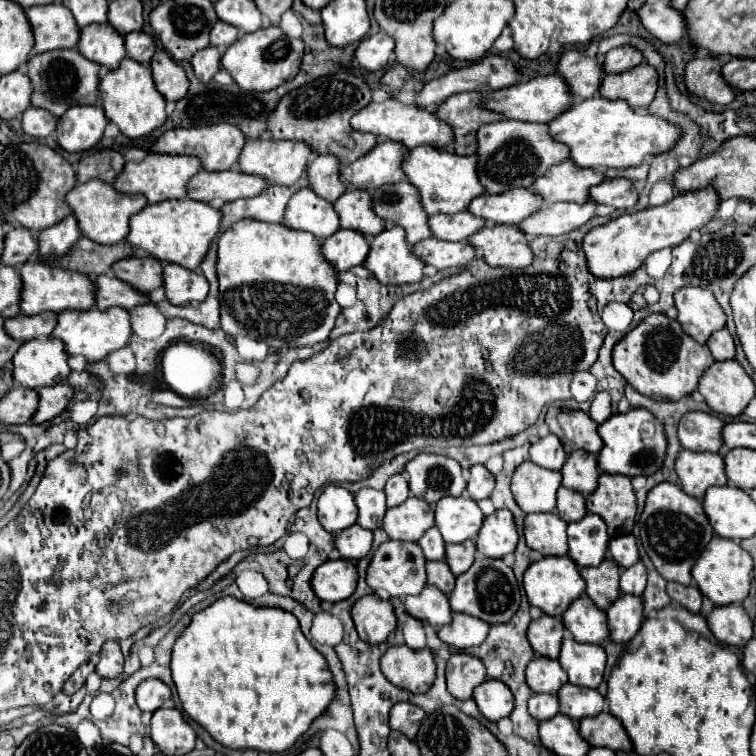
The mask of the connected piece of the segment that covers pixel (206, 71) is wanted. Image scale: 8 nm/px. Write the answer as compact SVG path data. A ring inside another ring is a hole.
M212 46L196 52L196 56L190 60L194 74L200 82L210 82L212 76L220 70L220 52Z

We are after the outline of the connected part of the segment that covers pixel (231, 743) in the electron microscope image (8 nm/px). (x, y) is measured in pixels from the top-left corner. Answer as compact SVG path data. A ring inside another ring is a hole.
M224 596L220 600L216 600L212 606L196 612L192 616L192 622L190 626L184 630L184 634L176 640L174 648L172 648L172 662L170 662L170 672L172 672L172 680L174 680L174 686L178 690L178 696L180 696L180 702L182 702L182 708L184 712L196 722L200 724L216 742L220 742L222 746L226 748L234 748L234 750L260 750L260 752L282 752L286 748L290 748L312 724L312 720L316 716L320 716L326 706L330 704L330 700L334 698L334 684L332 684L332 674L326 666L326 660L324 656L306 640L306 636L302 634L300 630L300 624L298 620L280 610L280 608L258 608L258 606L252 606L248 602L242 602L242 600L236 600L234 596Z

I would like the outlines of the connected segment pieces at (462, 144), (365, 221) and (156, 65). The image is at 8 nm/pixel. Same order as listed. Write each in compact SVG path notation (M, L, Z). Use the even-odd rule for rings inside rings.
M464 92L464 94L456 94L448 100L444 100L444 104L440 104L440 108L436 110L436 116L440 116L440 120L446 120L448 124L452 124L452 128L454 128L454 134L456 134L454 148L452 148L454 152L460 152L464 156L476 154L478 128L504 118L498 112L490 112L490 110L482 108L482 100L484 100L484 96L480 92Z
M346 190L340 200L334 202L334 208L340 216L342 228L358 230L368 238L380 234L386 228L386 220L380 220L380 216L376 216L372 208L372 196L366 190Z
M156 50L156 54L150 60L152 68L152 78L156 84L156 90L166 98L166 100L180 100L188 92L188 78L184 70L164 52Z

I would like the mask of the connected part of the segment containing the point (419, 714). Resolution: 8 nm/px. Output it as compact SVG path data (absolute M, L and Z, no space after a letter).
M396 702L390 708L390 728L402 732L410 740L416 736L422 718L424 718L424 710L410 702Z

